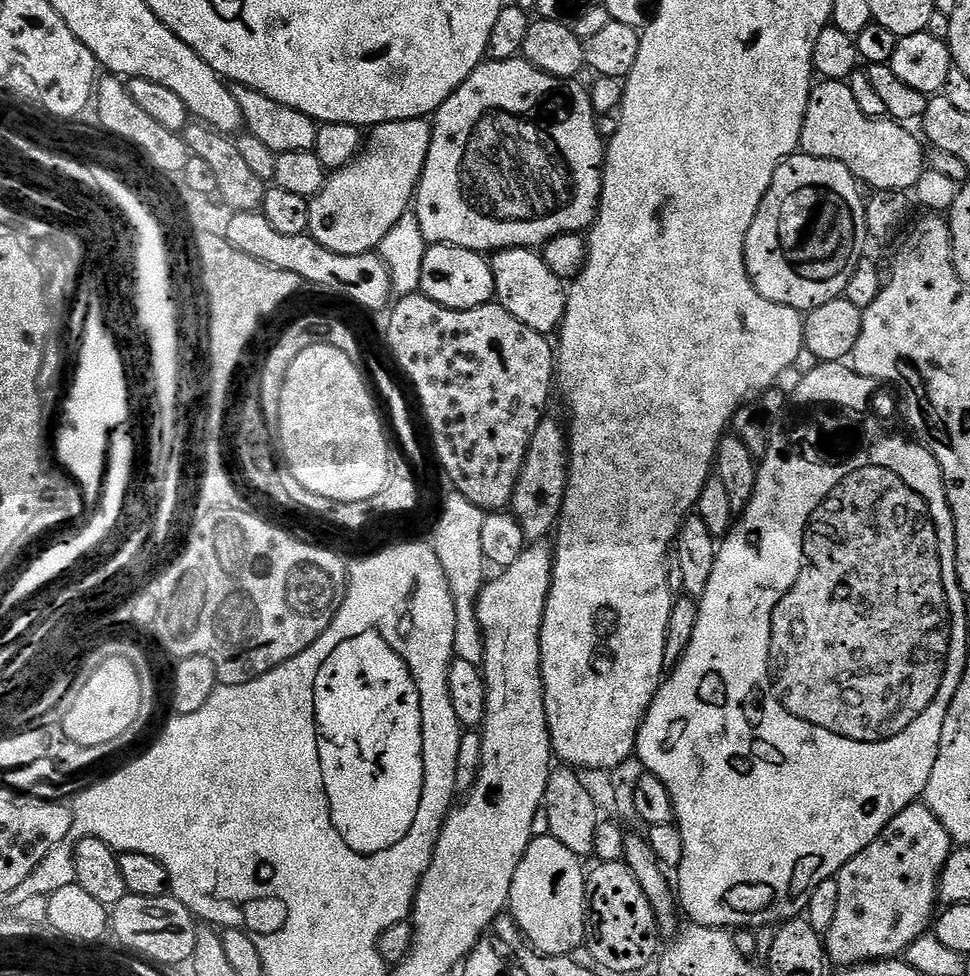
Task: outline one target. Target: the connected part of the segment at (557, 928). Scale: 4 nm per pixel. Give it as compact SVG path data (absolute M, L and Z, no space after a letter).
M547 834L537 835L528 843L514 882L510 886L510 915L520 927L524 939L545 956L567 956L584 944L584 881L586 868L562 842Z

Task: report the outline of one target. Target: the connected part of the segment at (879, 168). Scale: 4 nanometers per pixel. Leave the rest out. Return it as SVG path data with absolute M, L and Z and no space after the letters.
M824 80L817 83L810 94L810 102L806 106L806 118L802 122L799 151L805 156L842 162L852 171L852 175L861 185L869 184L872 190L907 193L915 189L918 178L922 178L926 170L926 148L921 137L917 133L916 136L910 129L895 124L892 118L875 120L862 114L862 110L858 110L858 102L854 102L854 94L848 89L845 81Z

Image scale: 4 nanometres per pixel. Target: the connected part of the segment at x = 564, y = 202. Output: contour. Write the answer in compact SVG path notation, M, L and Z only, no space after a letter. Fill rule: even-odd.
M523 58L485 59L442 102L431 121L430 150L414 197L414 213L427 243L458 246L481 254L495 254L504 248L540 250L555 236L576 234L595 224L595 207L576 208L572 212L572 204L584 196L580 172L576 169L583 166L584 160L576 147L580 136L592 132L594 113L589 100L589 93L585 89L583 92L576 82L537 72Z

